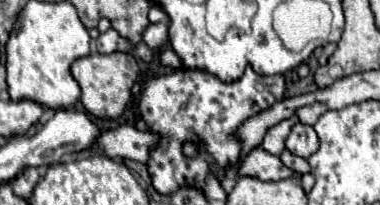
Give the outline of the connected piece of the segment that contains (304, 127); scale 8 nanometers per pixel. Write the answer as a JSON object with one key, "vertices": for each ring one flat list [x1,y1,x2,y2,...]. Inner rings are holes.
{"vertices":[[297,122,285,142,285,148,301,158,309,158,313,152,317,152,319,148,319,138,313,130,313,126]]}

